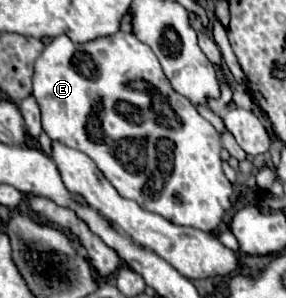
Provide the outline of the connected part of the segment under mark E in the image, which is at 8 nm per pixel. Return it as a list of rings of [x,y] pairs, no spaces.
[[[115,33],[115,35],[109,35],[109,37],[99,37],[95,41],[89,41],[89,43],[83,43],[83,45],[77,45],[73,43],[67,35],[59,35],[55,37],[45,49],[43,53],[37,57],[35,61],[35,73],[33,73],[33,97],[37,99],[37,105],[41,109],[41,119],[43,119],[43,131],[53,139],[53,141],[61,141],[63,145],[69,145],[85,155],[89,155],[97,169],[101,169],[101,173],[105,175],[105,179],[117,189],[117,193],[125,199],[135,199],[145,211],[151,211],[151,213],[157,213],[161,217],[165,217],[167,221],[173,221],[175,225],[187,225],[187,227],[197,227],[197,229],[203,229],[203,231],[215,231],[219,227],[219,223],[223,221],[223,215],[233,207],[231,205],[231,195],[233,195],[233,185],[229,183],[229,179],[225,177],[223,173],[223,167],[221,167],[221,137],[219,133],[215,131],[215,127],[203,119],[199,115],[199,111],[191,105],[189,99],[181,97],[179,93],[175,93],[167,81],[167,77],[163,75],[163,69],[155,57],[155,53],[145,45],[141,43],[133,33]]]

